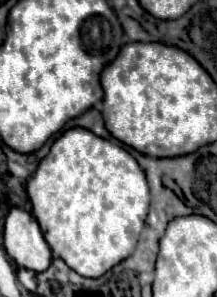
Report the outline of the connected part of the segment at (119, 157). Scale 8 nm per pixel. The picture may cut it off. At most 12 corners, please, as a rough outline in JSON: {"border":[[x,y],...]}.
{"border":[[88,129],[26,189],[52,249],[98,279],[134,253],[144,171]]}

